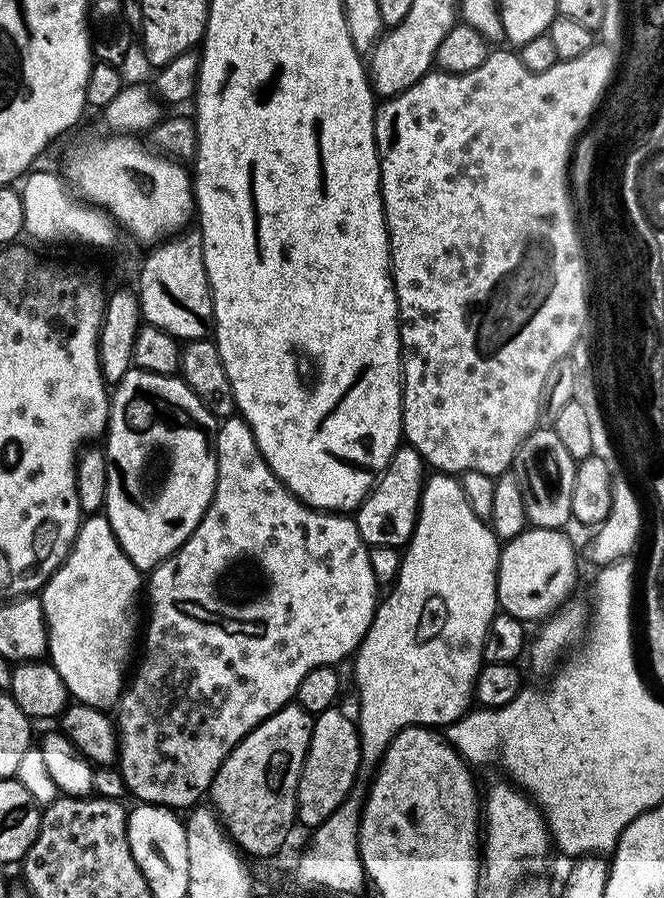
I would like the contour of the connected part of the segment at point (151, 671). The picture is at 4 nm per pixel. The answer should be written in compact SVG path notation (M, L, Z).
M239 415L230 416L219 421L218 427L214 433L214 447L216 449L216 489L212 495L212 504L206 510L206 514L202 518L202 522L198 522L198 526L190 534L190 538L186 543L177 550L173 556L161 562L157 568L152 569L146 580L146 600L148 596L148 629L143 629L142 644L144 640L144 657L140 660L140 665L135 665L134 671L131 673L130 679L127 681L126 687L120 693L118 701L118 709L120 713L115 714L114 723L118 729L118 771L124 777L125 786L129 793L137 796L137 801L145 804L164 804L166 807L173 810L181 810L180 808L191 809L197 803L196 799L200 795L207 793L212 786L212 780L216 776L216 772L222 766L222 762L234 750L234 746L246 734L250 734L255 728L260 725L266 718L270 718L277 712L279 708L285 708L287 704L293 703L298 686L302 682L302 678L306 678L306 674L310 674L310 670L315 668L326 668L329 666L339 665L339 660L344 660L353 655L356 649L359 648L364 635L368 632L368 627L372 625L372 619L376 613L378 603L378 585L374 578L374 570L370 570L370 558L368 557L369 545L365 544L364 540L358 534L356 529L355 519L349 518L344 514L335 512L322 512L314 508L309 508L307 504L303 504L290 489L278 479L270 470L268 463L262 458L262 454L258 450L258 446L254 442L254 434L250 430L250 426Z

